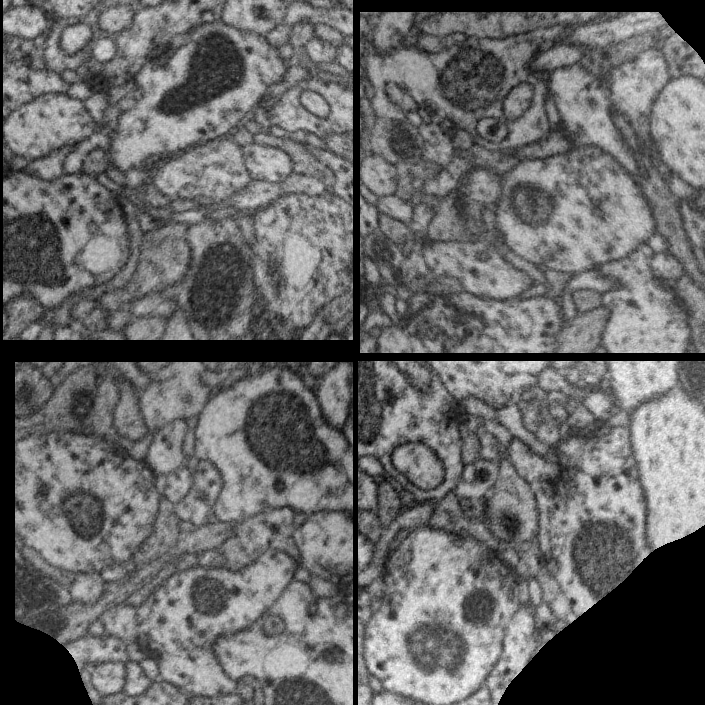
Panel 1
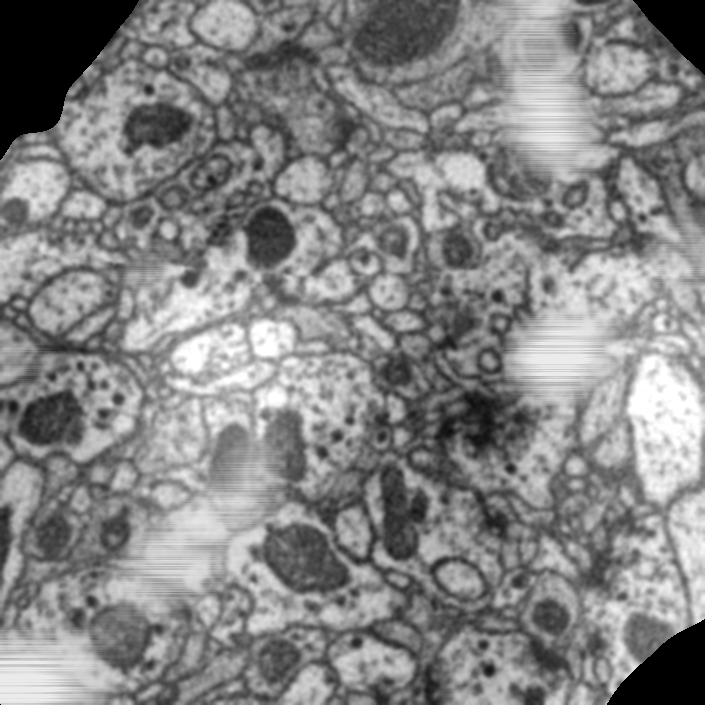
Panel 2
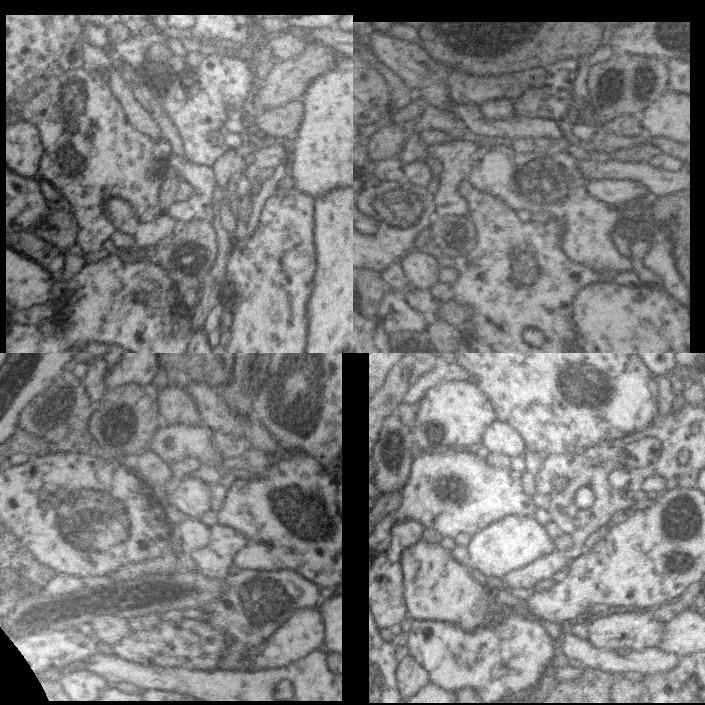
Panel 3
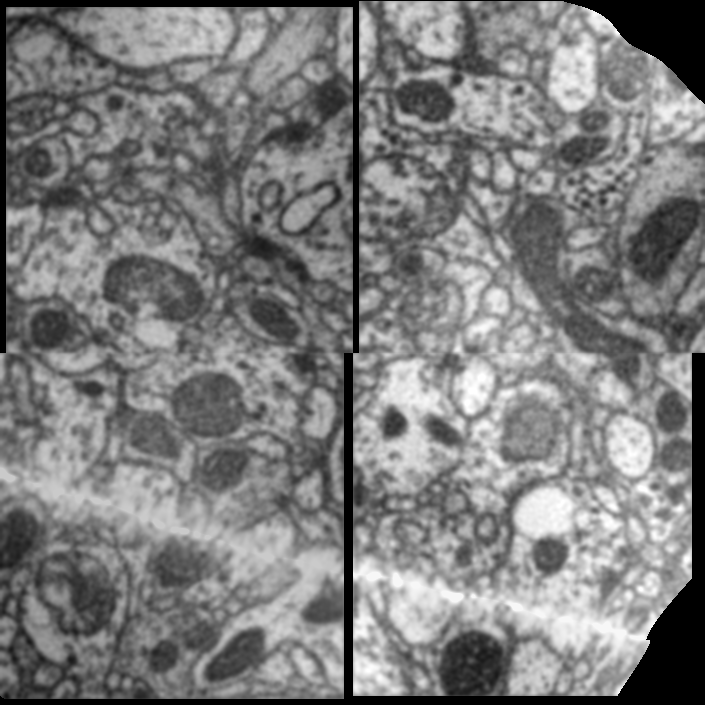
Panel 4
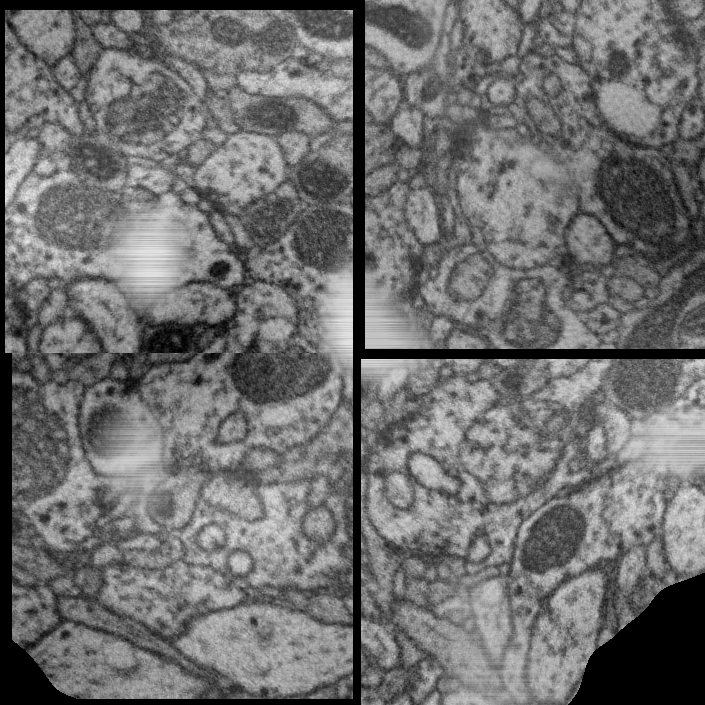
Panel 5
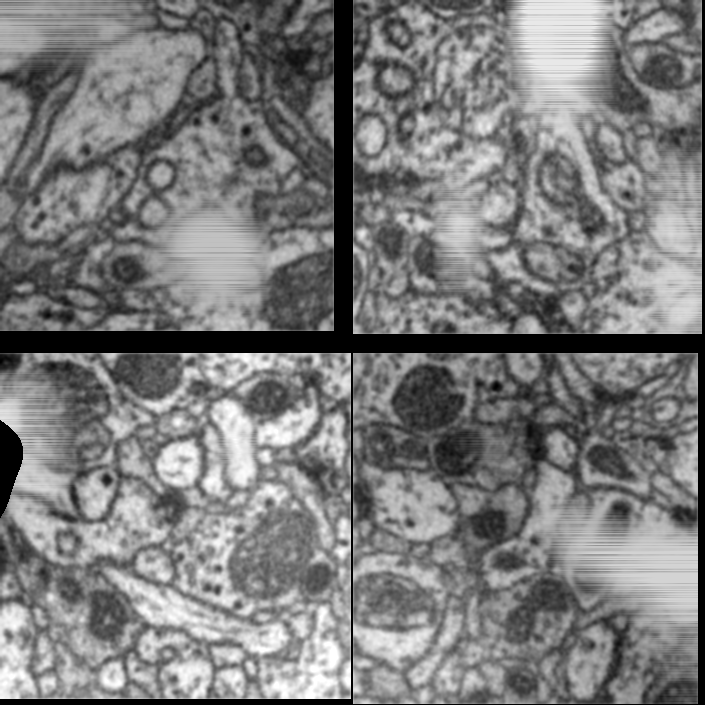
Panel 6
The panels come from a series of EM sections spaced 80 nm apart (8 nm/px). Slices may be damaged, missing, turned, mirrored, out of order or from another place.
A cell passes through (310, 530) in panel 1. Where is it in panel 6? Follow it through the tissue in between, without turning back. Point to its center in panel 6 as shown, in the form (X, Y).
(179, 464)

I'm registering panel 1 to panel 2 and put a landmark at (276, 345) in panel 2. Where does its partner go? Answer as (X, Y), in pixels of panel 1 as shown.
(269, 172)

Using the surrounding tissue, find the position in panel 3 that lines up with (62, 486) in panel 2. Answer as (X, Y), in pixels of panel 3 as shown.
(82, 364)

